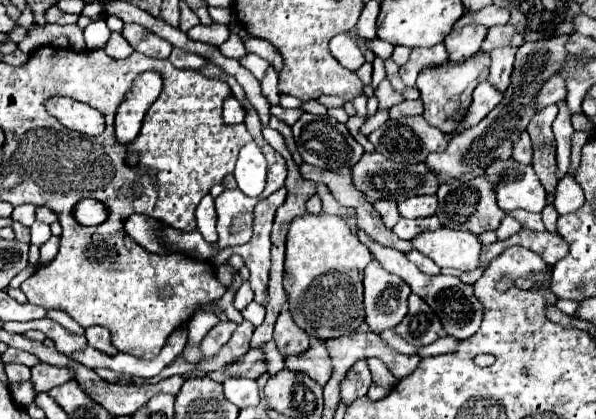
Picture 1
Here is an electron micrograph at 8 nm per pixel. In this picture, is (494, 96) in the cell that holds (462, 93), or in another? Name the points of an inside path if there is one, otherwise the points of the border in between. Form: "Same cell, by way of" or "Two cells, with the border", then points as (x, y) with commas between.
Two cells, with the border (455, 133), (457, 129), (460, 129), (470, 109), (476, 86), (487, 79)

